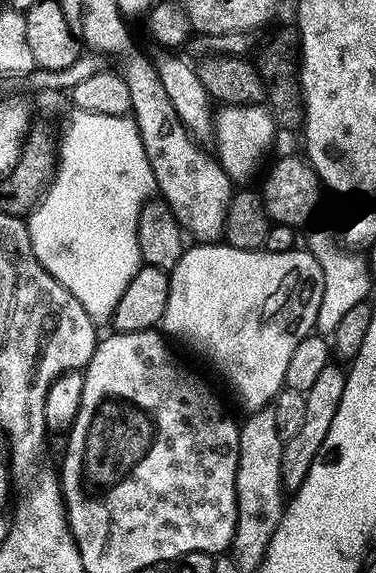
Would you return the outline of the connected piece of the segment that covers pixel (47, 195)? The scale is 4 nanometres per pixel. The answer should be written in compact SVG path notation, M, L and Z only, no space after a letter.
M88 136L88 140L72 140L72 144L67 144L59 157L58 171L53 175L36 207L26 217L28 237L38 262L59 284L66 286L66 290L70 290L70 294L74 294L74 298L78 298L78 302L82 302L82 310L86 310L86 314L90 314L90 318L97 322L111 321L114 306L118 306L118 298L122 298L122 290L126 290L126 286L130 286L130 278L134 278L136 271L142 267L136 227L138 226L140 207L145 204L146 200L145 197L132 196L132 176L128 173L128 156L130 156L129 149L114 148L109 150L105 144L96 144L96 140L92 140L92 136Z

